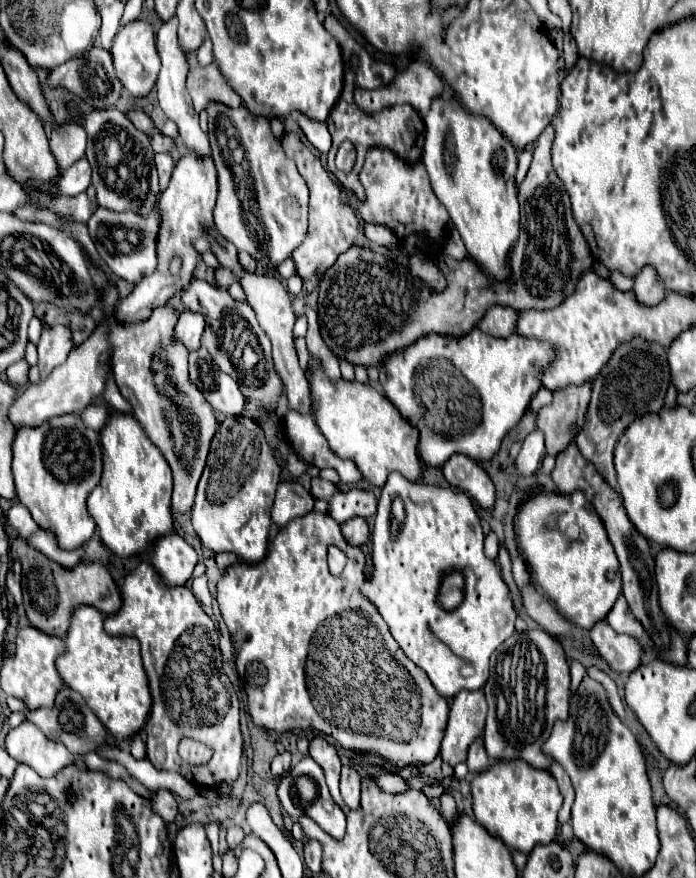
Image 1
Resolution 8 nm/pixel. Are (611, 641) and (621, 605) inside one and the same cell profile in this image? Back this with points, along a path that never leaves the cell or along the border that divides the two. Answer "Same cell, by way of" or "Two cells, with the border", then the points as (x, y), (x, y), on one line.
Two cells, with the border (606, 619), (607, 623), (610, 624), (610, 626), (616, 632), (627, 634), (630, 636), (635, 636), (635, 639), (644, 640)

